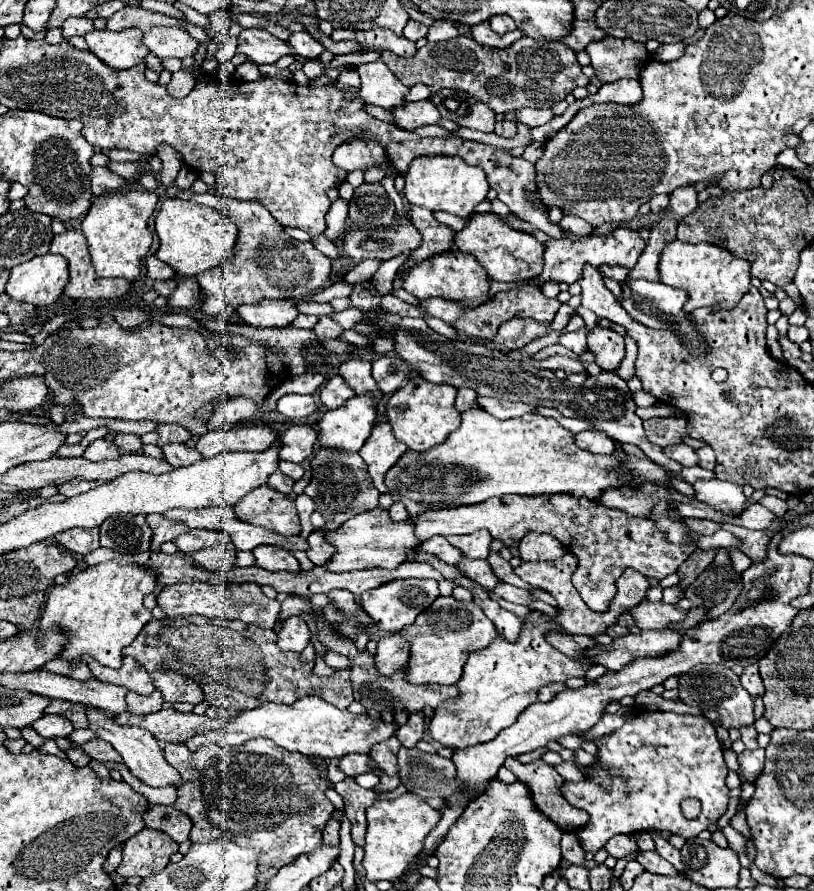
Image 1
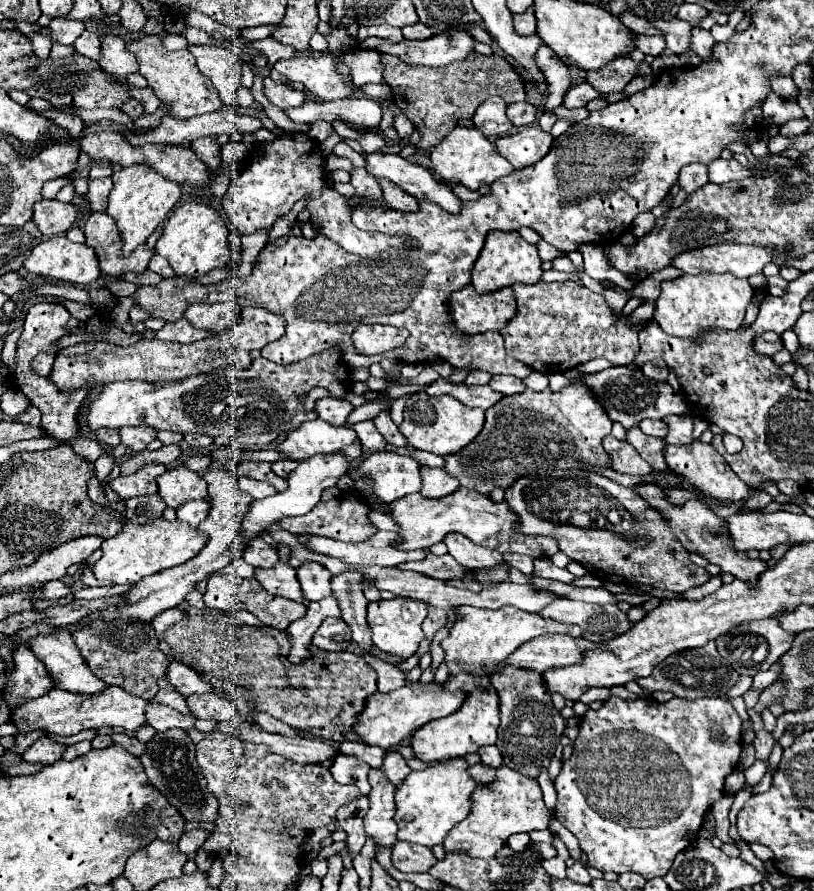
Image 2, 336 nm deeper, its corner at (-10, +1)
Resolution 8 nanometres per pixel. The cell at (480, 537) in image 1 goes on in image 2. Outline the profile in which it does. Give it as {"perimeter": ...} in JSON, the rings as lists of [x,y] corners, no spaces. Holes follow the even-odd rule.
{"perimeter":[[[454,532],[448,534],[444,538],[444,544],[448,546],[448,554],[454,556],[462,566],[470,570],[484,570],[490,566],[498,566],[498,562],[504,562],[502,554],[470,542],[462,534],[454,534]]]}

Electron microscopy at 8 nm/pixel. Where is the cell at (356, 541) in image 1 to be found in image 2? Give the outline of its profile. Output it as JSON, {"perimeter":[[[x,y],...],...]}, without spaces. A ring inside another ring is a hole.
{"perimeter":[[[458,488],[456,492],[444,496],[444,498],[424,498],[422,494],[410,494],[406,498],[400,498],[398,502],[384,504],[384,514],[394,520],[398,526],[398,534],[402,542],[394,544],[400,550],[428,550],[432,544],[442,542],[442,538],[450,532],[464,534],[472,542],[498,550],[500,554],[520,552],[530,558],[550,558],[558,552],[558,544],[550,536],[524,536],[514,530],[514,524],[518,518],[512,514],[512,510],[506,506],[506,502],[494,504],[486,494],[480,494],[476,490]]]}

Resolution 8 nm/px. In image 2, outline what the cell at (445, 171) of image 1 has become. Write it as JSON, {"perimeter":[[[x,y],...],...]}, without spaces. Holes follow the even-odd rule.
{"perimeter":[[[456,126],[438,146],[434,146],[434,150],[430,152],[430,162],[432,162],[434,174],[440,180],[444,182],[458,180],[468,190],[478,190],[484,184],[492,184],[494,180],[508,176],[514,170],[510,162],[494,150],[494,144],[486,140],[480,130],[462,128],[462,126]]]}

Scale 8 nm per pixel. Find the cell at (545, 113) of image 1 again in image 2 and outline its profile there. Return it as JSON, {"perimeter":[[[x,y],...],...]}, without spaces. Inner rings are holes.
{"perimeter":[[[582,82],[582,84],[572,86],[570,92],[566,92],[566,96],[564,96],[564,106],[566,106],[566,108],[582,108],[582,106],[586,106],[586,102],[590,102],[590,100],[594,100],[594,98],[598,98],[598,96],[600,96],[598,90],[594,90],[594,88],[588,86],[586,82]]]}

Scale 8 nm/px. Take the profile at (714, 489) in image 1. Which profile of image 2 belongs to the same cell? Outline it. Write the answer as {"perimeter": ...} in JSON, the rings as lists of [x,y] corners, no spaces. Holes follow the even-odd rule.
{"perimeter":[[[694,440],[688,446],[666,446],[666,464],[668,468],[684,478],[694,490],[698,490],[700,494],[704,494],[710,500],[722,502],[722,504],[734,504],[734,502],[742,502],[748,498],[748,484],[742,482],[732,470],[730,466],[724,462],[724,458],[714,450],[712,444],[702,444],[700,440]]]}

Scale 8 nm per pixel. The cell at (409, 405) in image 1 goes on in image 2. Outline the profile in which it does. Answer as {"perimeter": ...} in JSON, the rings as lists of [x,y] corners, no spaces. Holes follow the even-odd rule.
{"perimeter":[[[426,392],[410,394],[404,408],[404,422],[400,424],[400,432],[416,450],[426,450],[438,456],[454,454],[472,442],[484,424],[482,408],[466,408],[454,396],[438,396],[430,398]]]}

